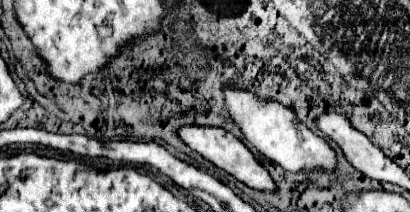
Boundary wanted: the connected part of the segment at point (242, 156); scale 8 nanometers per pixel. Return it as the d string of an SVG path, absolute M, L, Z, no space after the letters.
M182 127L180 137L182 137L182 141L186 145L190 145L194 151L198 151L204 159L212 161L216 167L230 173L232 177L236 177L238 181L242 181L250 189L268 191L268 193L276 191L276 183L270 177L270 173L258 163L258 159L252 155L252 151L238 137L234 137L232 133L228 133L228 131L220 129L220 127Z

